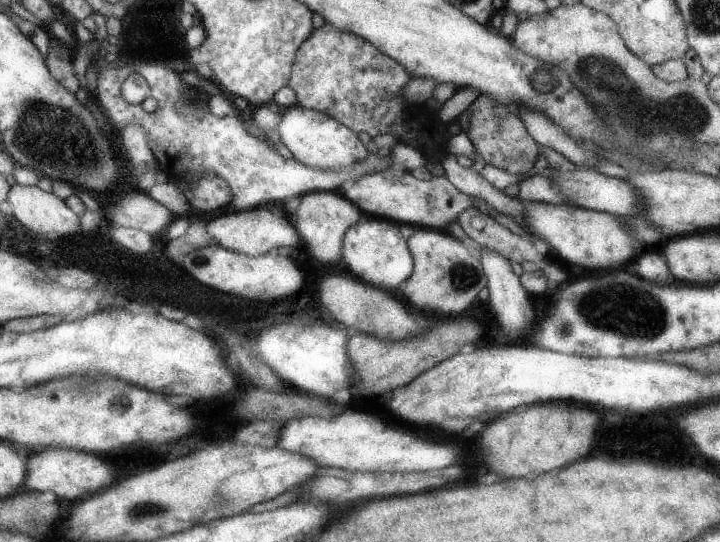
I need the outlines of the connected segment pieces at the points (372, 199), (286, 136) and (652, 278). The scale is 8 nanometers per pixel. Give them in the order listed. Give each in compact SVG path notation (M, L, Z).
M392 165L381 172L371 172L363 176L343 182L340 189L342 195L367 215L375 215L393 221L398 225L410 225L413 228L433 228L448 230L458 216L468 208L477 208L479 198L467 196L459 192L445 177L432 176L430 180L415 179L409 171L402 171Z
M297 104L281 114L276 130L281 143L291 152L293 159L309 168L339 170L339 168L349 168L355 162L363 162L369 156L366 146L357 139L352 130L334 118Z
M643 252L635 260L625 262L621 268L653 284L663 286L672 281L667 280L671 276L665 260L655 252Z

